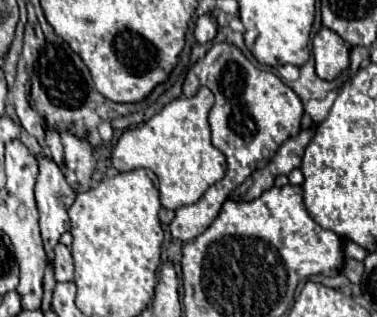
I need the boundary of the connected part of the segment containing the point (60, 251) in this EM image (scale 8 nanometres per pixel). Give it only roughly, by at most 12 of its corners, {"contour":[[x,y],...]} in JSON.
{"contour":[[64,244],[54,248],[58,282],[74,280],[72,254]]}

